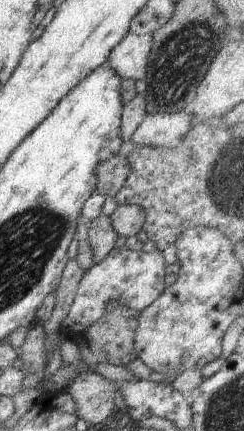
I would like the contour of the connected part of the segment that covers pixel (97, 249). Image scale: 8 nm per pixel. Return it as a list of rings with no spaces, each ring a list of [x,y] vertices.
[[[101,215],[88,226],[87,241],[85,245],[90,245],[93,251],[93,264],[102,262],[113,250],[119,234],[111,226],[109,217]]]

